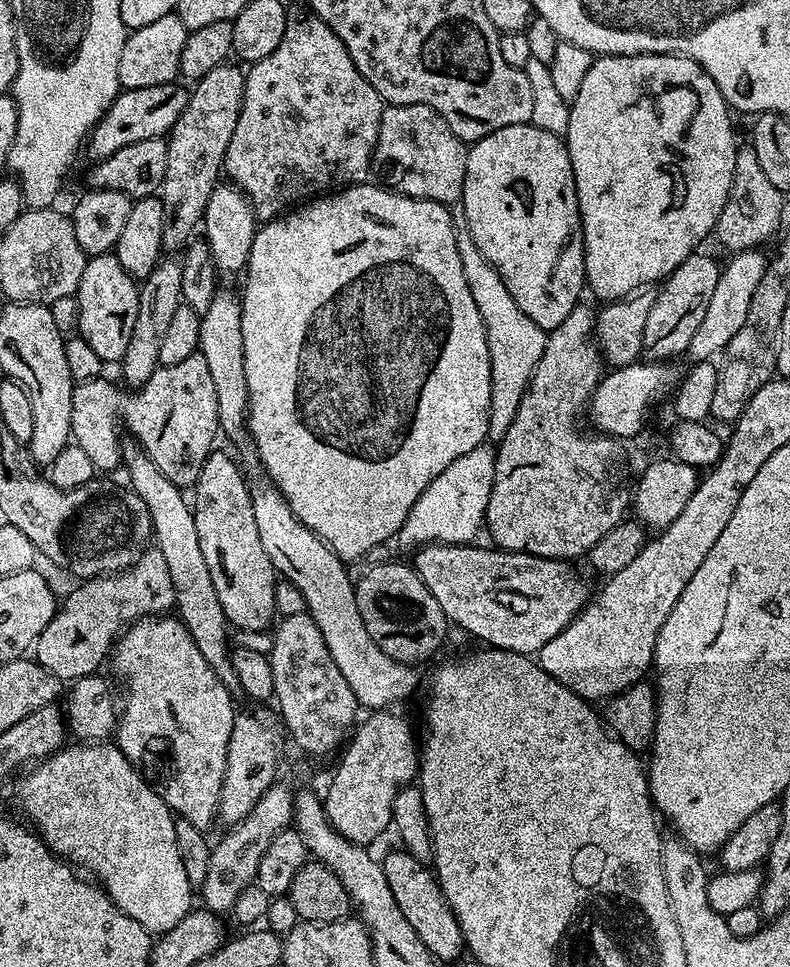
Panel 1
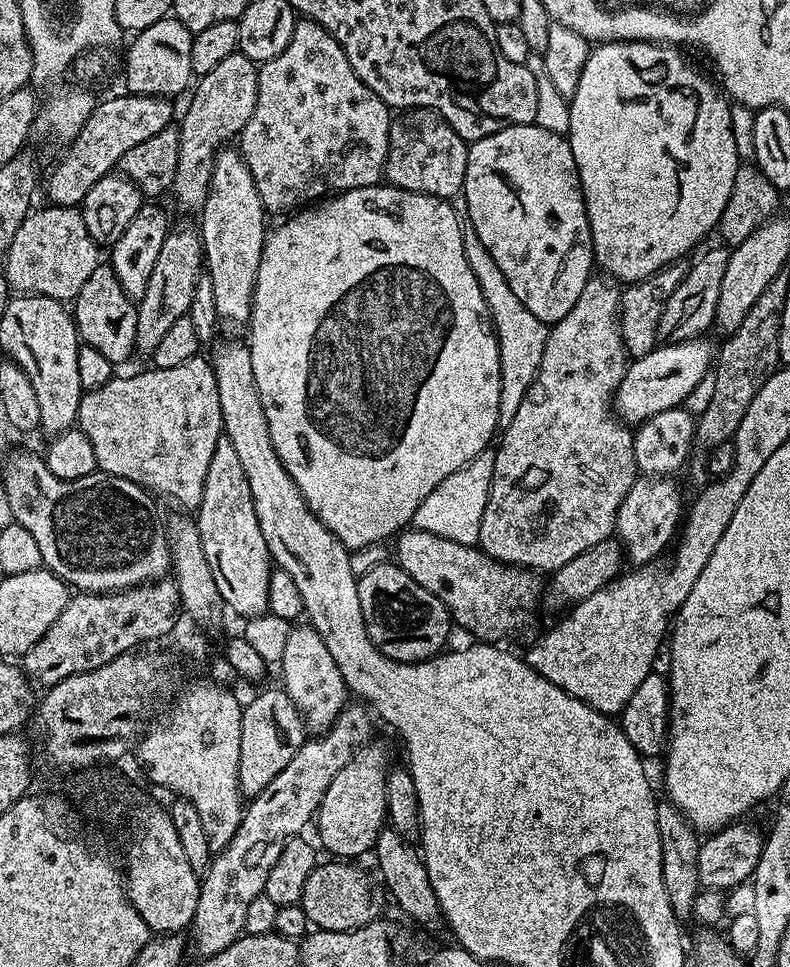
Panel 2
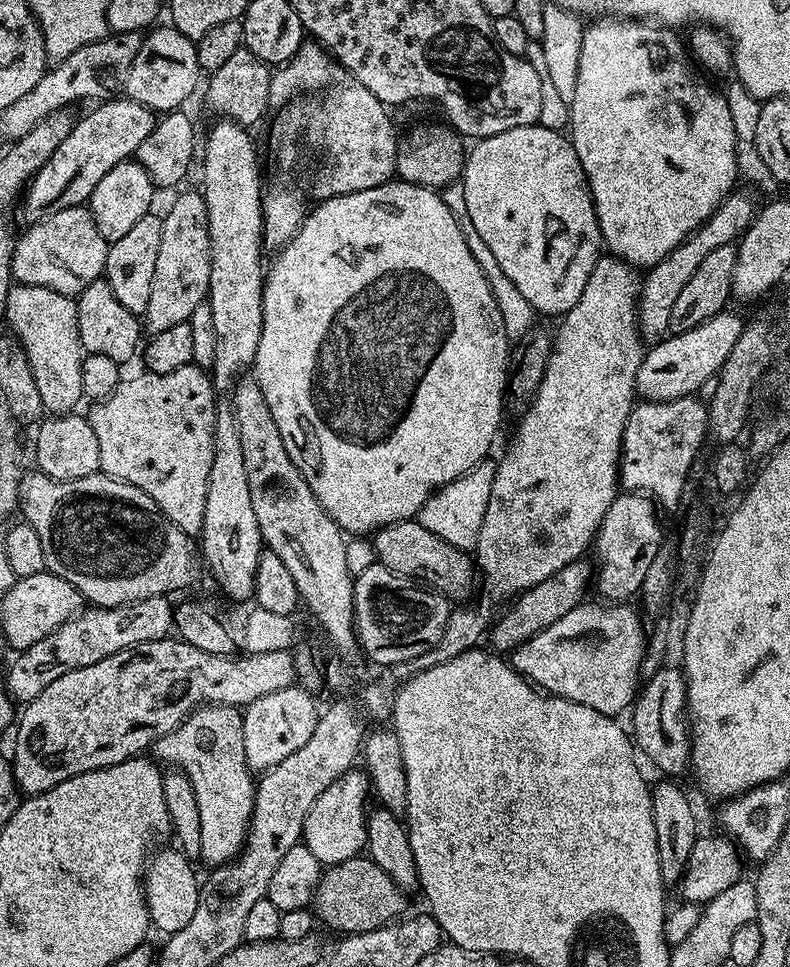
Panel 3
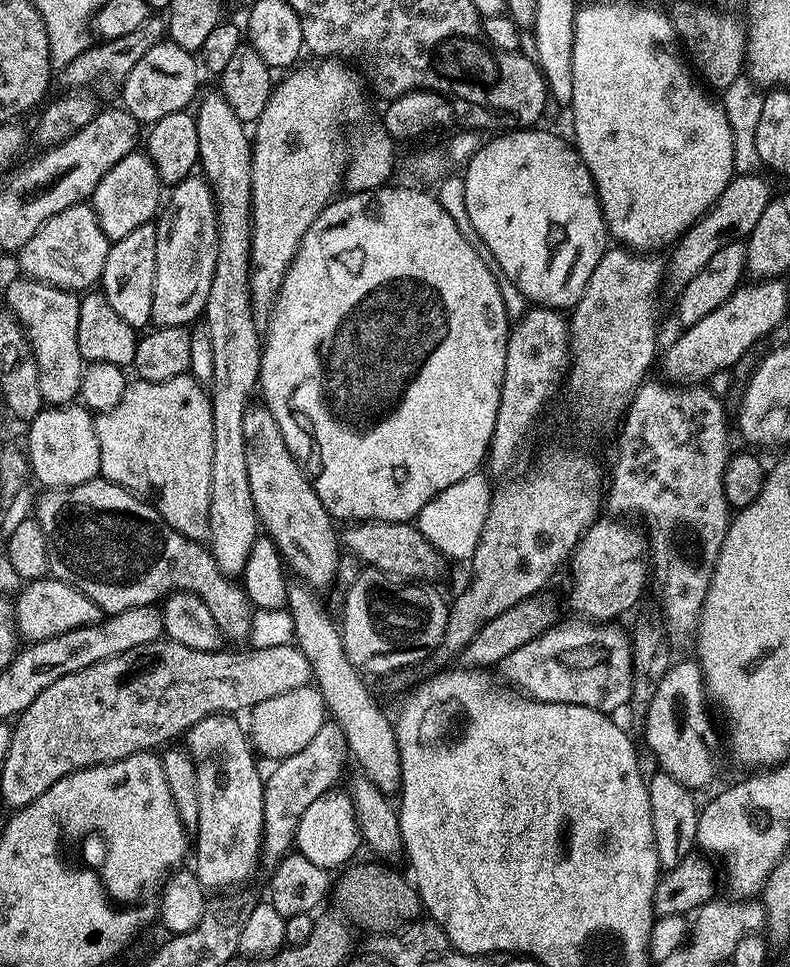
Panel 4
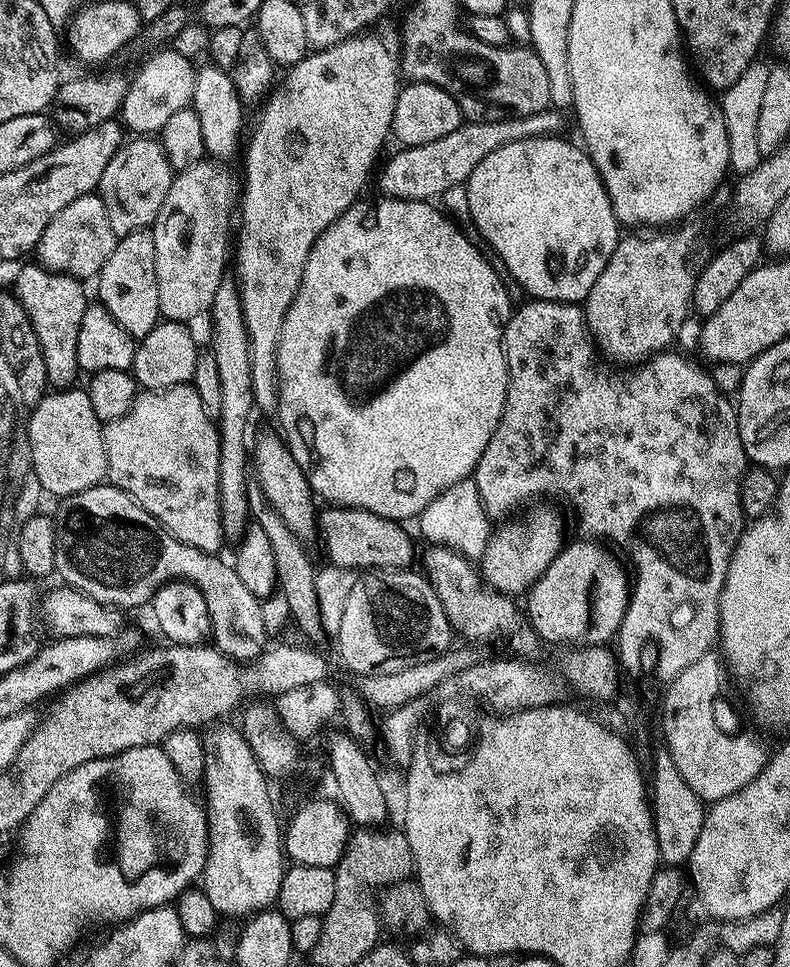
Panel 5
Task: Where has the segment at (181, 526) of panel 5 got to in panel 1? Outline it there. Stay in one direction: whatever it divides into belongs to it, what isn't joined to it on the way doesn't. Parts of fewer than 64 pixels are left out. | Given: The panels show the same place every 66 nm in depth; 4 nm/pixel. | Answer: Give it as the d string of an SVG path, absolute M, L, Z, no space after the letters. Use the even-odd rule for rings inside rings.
M199 354L184 359L174 366L161 366L154 370L154 374L140 388L128 391L119 383L111 384L105 378L81 380L73 387L70 402L70 426L72 440L94 462L97 473L108 474L111 468L119 469L120 462L120 423L129 428L137 444L143 448L149 458L170 478L170 482L177 488L184 490L195 485L198 474L206 462L206 458L214 451L212 444L218 437L218 393L214 390L214 381L210 375L210 366L206 366L206 358Z

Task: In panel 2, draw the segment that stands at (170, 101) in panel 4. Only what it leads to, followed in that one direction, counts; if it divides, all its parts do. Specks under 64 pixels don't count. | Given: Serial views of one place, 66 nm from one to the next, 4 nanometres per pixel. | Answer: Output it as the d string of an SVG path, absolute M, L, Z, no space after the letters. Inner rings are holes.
M172 14L163 16L161 20L154 22L154 26L146 26L146 30L135 33L131 37L132 45L128 48L128 57L122 60L124 80L128 83L127 91L138 96L166 96L169 98L176 98L179 92L187 93L194 80L194 73L190 66L193 35L193 32Z

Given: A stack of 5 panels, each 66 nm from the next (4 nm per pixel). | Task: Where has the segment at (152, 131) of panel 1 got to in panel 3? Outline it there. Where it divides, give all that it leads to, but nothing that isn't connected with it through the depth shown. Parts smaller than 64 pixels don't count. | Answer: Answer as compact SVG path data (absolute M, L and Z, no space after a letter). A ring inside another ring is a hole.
M113 98L97 103L93 112L88 112L77 119L70 130L70 138L54 150L54 154L36 171L28 181L22 196L24 212L29 221L35 222L49 212L63 208L79 208L92 197L94 186L118 166L118 162L135 157L138 146L150 134L157 117L152 109L144 108L127 98Z

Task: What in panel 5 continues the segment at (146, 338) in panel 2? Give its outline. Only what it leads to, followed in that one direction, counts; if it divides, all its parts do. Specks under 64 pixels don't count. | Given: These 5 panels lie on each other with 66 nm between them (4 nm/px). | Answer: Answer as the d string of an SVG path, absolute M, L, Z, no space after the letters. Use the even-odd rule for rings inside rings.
M205 158L192 164L188 168L179 169L173 175L172 185L166 194L166 202L162 202L162 210L158 210L158 218L151 226L151 234L154 238L154 266L156 267L156 277L158 278L158 306L160 307L160 315L165 320L178 320L181 322L192 322L199 312L207 313L211 309L214 302L214 294L218 294L220 285L225 283L224 263L230 260L230 236L228 240L228 223L234 220L234 201L238 196L238 176L231 172L228 168L223 168L223 163L217 162L212 158Z

